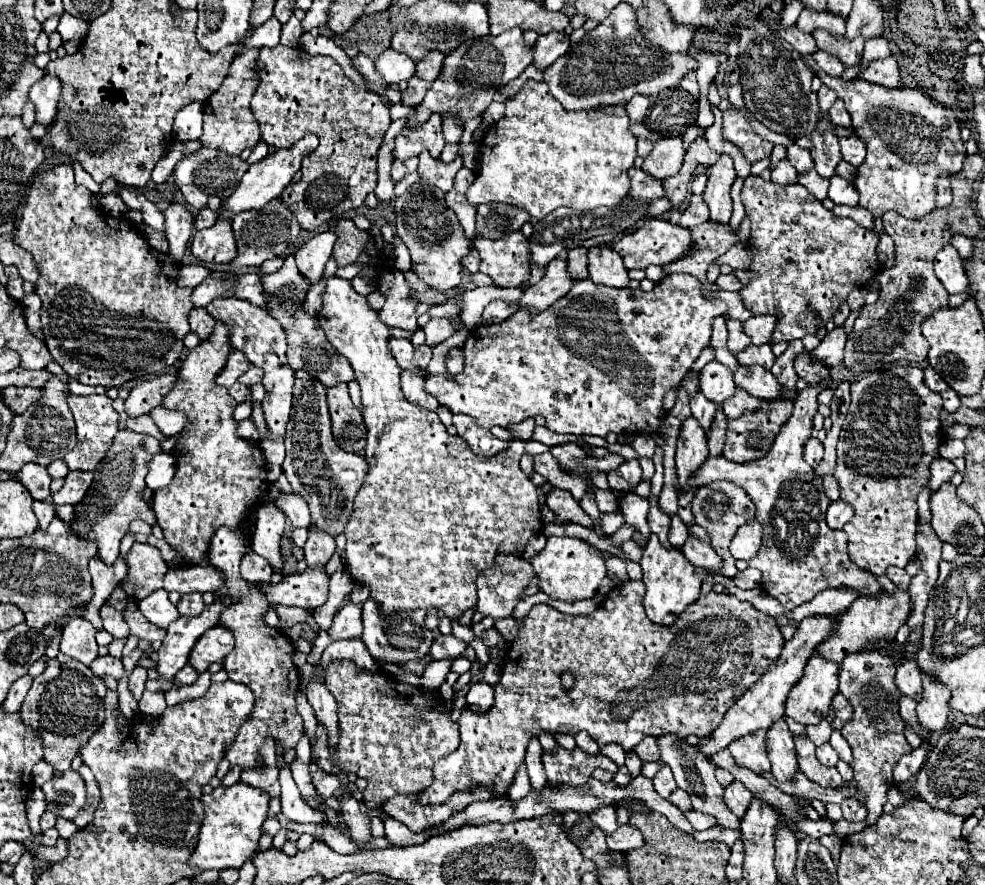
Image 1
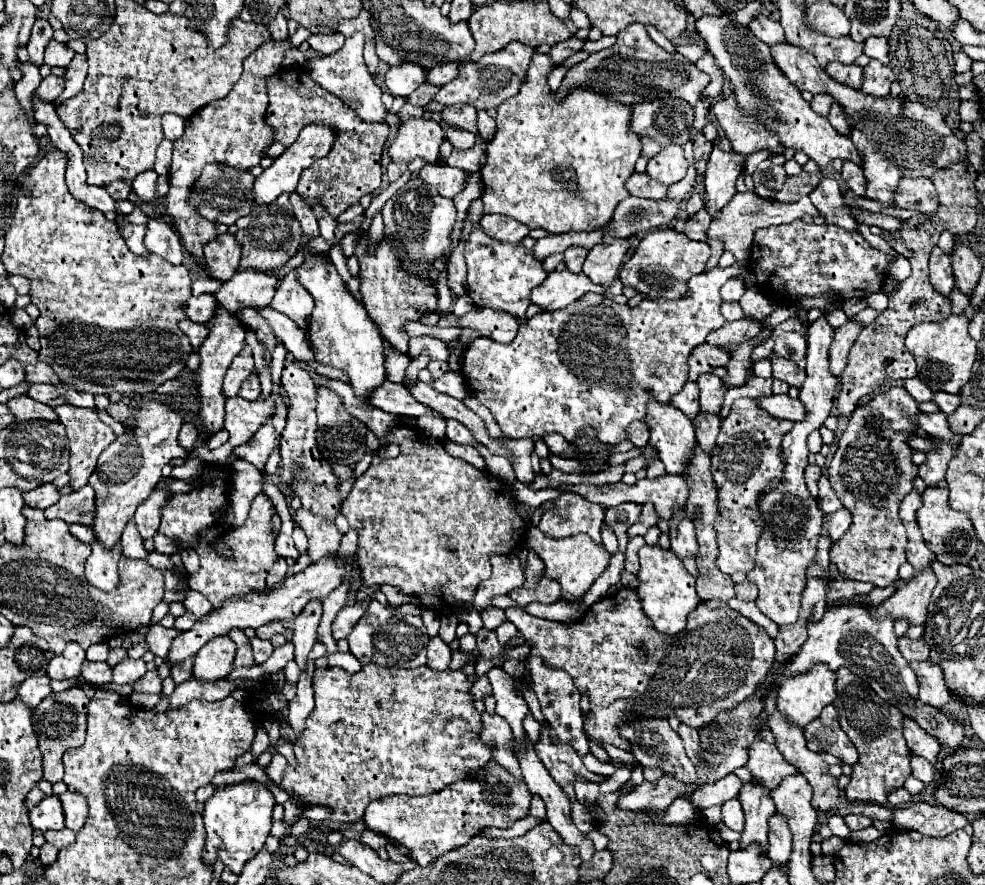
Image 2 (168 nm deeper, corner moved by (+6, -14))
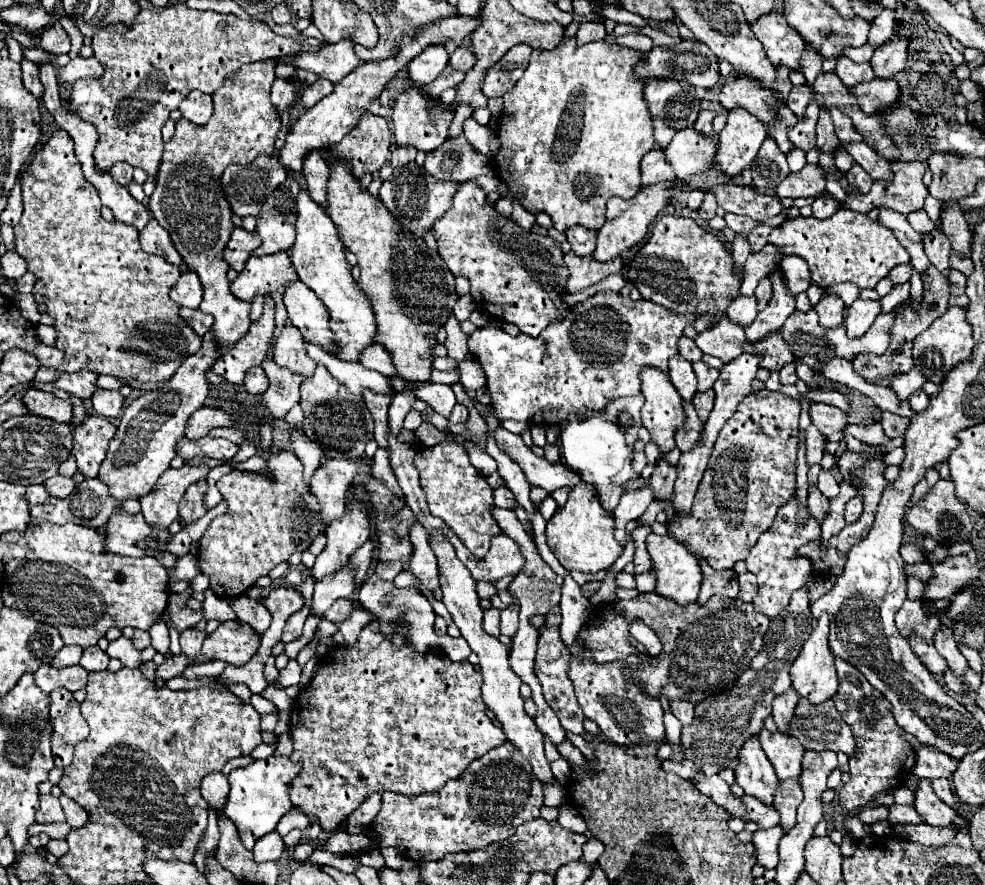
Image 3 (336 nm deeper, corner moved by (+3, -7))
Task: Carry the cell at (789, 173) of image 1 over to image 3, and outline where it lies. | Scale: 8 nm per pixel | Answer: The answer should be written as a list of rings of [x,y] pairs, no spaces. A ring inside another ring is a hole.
[[[771,137],[763,141],[755,161],[751,163],[751,173],[753,183],[759,189],[775,187],[779,185],[779,181],[783,181],[783,177],[787,177],[787,173],[791,173],[785,153],[777,147],[777,143]]]

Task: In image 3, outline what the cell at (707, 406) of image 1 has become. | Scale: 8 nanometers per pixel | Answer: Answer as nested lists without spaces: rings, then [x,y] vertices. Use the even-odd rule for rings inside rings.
[[[673,357],[669,377],[671,377],[671,383],[675,385],[675,389],[679,391],[679,395],[683,397],[683,401],[691,401],[695,397],[697,377],[695,377],[695,371],[689,361],[685,361],[683,357]]]

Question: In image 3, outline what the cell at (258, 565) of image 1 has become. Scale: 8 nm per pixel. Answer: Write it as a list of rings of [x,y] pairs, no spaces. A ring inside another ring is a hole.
[[[279,449],[265,455],[265,461],[273,479],[235,469],[217,481],[217,489],[229,503],[229,511],[213,519],[199,539],[201,573],[209,577],[209,589],[225,599],[245,595],[259,577],[269,575],[275,565],[287,561],[297,551],[297,543],[305,551],[323,533],[319,529],[319,505],[315,505],[315,497],[311,497],[303,481],[303,465],[297,455],[291,449]]]

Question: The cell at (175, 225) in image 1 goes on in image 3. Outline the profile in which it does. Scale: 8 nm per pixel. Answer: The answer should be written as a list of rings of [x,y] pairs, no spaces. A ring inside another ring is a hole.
[[[151,219],[143,231],[139,231],[139,241],[141,241],[141,249],[153,255],[159,255],[175,265],[179,265],[183,259],[179,255],[179,251],[175,249],[169,233],[155,221]]]

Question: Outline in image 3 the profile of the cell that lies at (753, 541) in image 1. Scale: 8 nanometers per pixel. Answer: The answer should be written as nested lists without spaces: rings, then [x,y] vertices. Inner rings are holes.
[[[751,391],[739,403],[733,417],[723,425],[709,457],[703,481],[697,489],[695,509],[691,509],[691,517],[683,517],[683,521],[673,519],[669,525],[669,535],[677,541],[685,541],[689,545],[689,551],[697,557],[705,557],[713,569],[731,569],[737,561],[743,561],[759,535],[771,527],[777,509],[783,507],[795,491],[799,411],[799,401],[783,393]]]

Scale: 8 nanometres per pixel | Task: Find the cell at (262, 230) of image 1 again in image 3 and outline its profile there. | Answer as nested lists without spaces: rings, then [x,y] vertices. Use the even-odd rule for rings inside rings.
[[[293,177],[267,197],[261,213],[257,215],[255,233],[261,237],[261,247],[253,255],[263,257],[277,251],[289,251],[295,243],[295,199],[299,195],[299,183]]]

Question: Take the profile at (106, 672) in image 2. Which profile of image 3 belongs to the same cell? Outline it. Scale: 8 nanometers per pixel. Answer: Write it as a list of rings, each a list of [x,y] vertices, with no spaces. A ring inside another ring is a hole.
[[[91,647],[83,651],[83,657],[79,661],[87,671],[105,671],[109,665],[109,657],[99,647]]]

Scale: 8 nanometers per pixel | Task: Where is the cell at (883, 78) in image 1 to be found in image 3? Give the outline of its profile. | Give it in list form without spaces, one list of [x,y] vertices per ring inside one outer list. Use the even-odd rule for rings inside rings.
[[[907,39],[889,41],[889,45],[875,49],[871,57],[871,67],[875,75],[881,79],[893,79],[897,73],[905,69],[905,63],[907,63]]]

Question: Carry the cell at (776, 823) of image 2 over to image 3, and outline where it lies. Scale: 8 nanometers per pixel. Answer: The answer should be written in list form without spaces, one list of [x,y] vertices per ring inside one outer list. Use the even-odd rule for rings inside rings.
[[[797,779],[779,783],[779,789],[775,791],[773,807],[775,807],[775,811],[781,817],[779,827],[783,829],[783,833],[787,833],[795,825],[797,807],[799,807],[801,801],[803,801],[803,791],[799,789],[799,781]]]

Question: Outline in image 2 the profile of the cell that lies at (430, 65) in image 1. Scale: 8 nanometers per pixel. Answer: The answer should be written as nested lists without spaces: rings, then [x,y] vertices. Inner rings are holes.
[[[448,62],[448,64],[438,64],[432,70],[428,70],[428,82],[436,86],[444,86],[456,78],[458,72],[458,62]]]

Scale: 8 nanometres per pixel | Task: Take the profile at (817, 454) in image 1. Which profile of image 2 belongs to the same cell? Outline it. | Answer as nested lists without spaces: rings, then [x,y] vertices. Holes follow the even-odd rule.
[[[816,464],[808,466],[806,472],[804,472],[804,478],[806,478],[806,484],[808,484],[808,492],[810,492],[812,498],[818,498],[818,478],[820,476],[822,476],[822,470]]]

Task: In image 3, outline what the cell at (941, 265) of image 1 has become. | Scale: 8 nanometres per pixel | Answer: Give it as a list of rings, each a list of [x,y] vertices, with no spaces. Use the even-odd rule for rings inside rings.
[[[931,231],[925,239],[925,253],[929,257],[929,261],[947,277],[951,267],[949,267],[949,255],[951,255],[951,243],[947,241],[947,237],[941,231]]]

